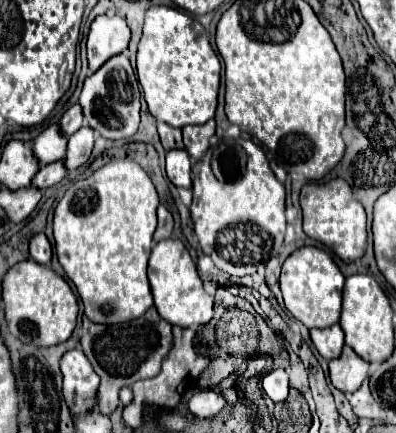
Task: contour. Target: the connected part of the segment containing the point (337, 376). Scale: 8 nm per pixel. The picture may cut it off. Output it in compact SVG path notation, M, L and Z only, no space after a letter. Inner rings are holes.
M343 346L339 358L329 362L329 378L333 386L341 392L355 392L369 376L369 362L357 356L349 346Z

